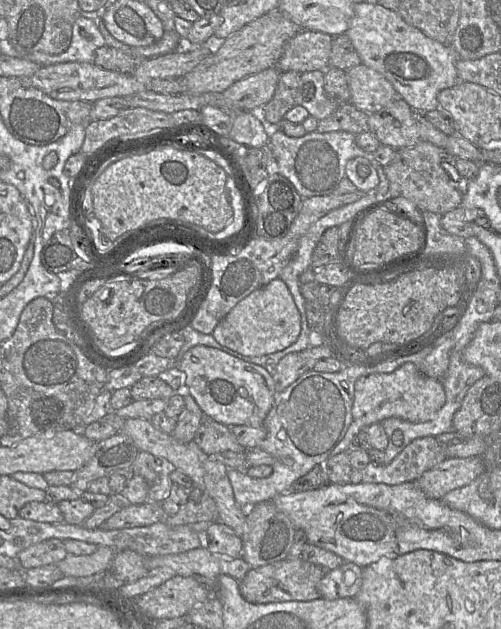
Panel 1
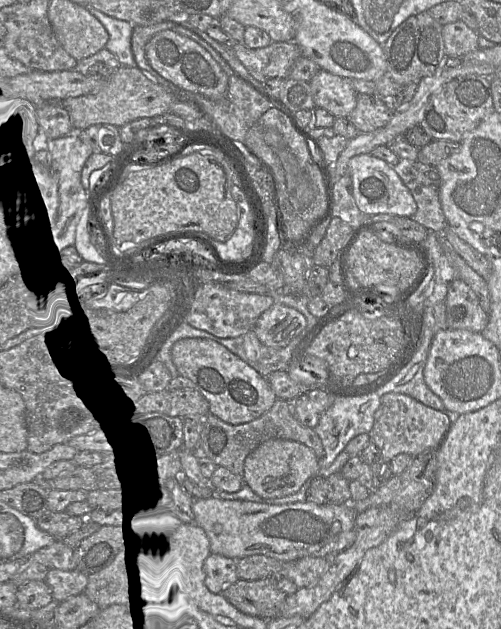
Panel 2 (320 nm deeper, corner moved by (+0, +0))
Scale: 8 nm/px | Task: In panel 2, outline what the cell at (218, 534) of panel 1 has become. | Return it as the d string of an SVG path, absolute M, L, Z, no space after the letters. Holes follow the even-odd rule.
M210 553L203 567L203 586L213 593L221 593L224 588L237 581L236 560Z

